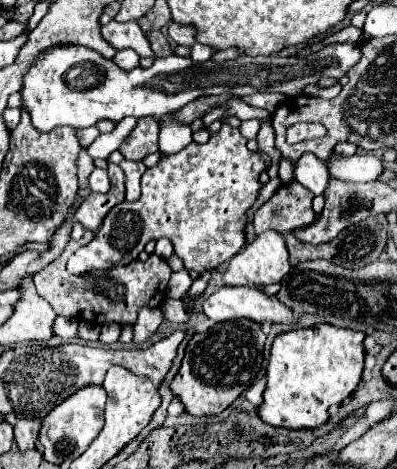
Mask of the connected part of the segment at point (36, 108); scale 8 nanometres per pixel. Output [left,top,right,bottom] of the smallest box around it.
[22,43,360,133]

